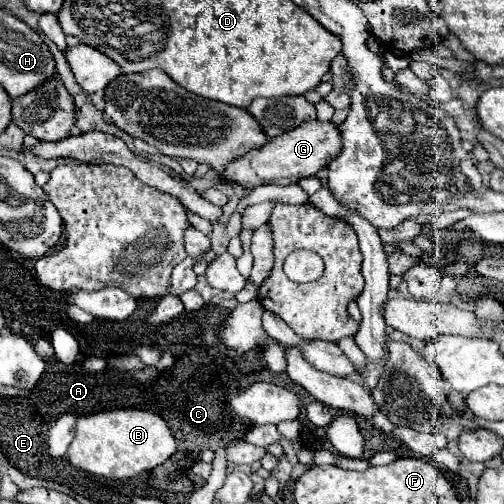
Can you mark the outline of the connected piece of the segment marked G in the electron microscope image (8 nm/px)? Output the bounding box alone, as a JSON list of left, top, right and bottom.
[224,121,342,187]

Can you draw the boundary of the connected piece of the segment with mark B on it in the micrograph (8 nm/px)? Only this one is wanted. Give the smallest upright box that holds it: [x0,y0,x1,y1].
[68,407,176,479]

